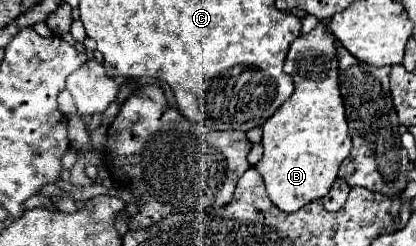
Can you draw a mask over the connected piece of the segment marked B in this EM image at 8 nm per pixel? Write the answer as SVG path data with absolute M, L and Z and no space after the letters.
M323 23L293 41L283 69L293 77L295 91L277 109L277 113L263 123L261 143L265 153L255 169L265 179L269 199L281 211L291 213L329 193L333 181L337 179L339 165L351 151L351 137L339 93L335 41L325 31Z

